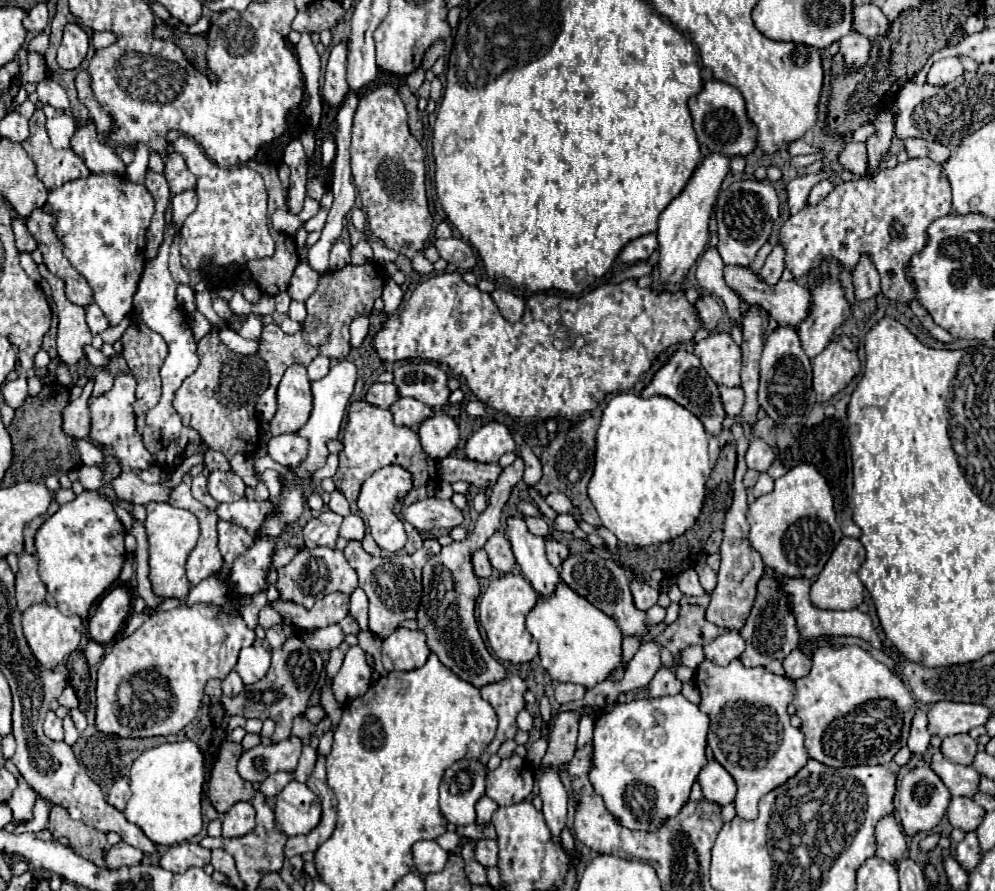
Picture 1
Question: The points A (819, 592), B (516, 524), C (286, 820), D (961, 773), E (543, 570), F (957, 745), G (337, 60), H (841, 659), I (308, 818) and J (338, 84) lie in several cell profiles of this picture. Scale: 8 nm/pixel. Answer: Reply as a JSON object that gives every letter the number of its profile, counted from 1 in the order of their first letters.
{"A":1,"B":2,"C":3,"D":4,"E":2,"F":5,"G":6,"H":7,"I":3,"J":6}

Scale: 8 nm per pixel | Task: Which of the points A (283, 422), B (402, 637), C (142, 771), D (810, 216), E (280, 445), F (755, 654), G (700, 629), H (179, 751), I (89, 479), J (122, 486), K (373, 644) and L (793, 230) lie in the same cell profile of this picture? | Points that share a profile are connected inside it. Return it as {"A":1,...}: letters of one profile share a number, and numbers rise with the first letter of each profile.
{"A":1,"B":2,"C":3,"D":4,"E":5,"F":6,"G":7,"H":3,"I":8,"J":9,"K":10,"L":4}

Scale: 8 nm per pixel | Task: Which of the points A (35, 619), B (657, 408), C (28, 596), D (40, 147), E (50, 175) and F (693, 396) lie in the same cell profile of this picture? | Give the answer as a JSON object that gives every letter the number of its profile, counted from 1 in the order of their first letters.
{"A":1,"B":2,"C":3,"D":4,"E":4,"F":5}

